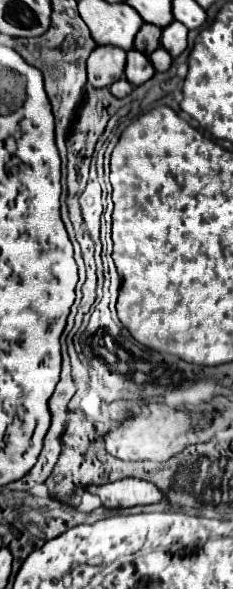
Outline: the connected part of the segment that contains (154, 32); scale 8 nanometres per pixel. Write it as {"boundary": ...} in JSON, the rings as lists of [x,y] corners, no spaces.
{"boundary":[[[144,23],[142,29],[138,31],[136,39],[134,39],[134,47],[146,55],[150,55],[152,51],[156,51],[160,47],[160,37],[162,37],[162,29],[150,23]]]}

